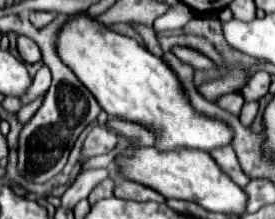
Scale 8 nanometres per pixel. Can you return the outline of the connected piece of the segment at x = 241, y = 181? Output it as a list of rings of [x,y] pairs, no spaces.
[[[219,148],[219,150],[211,152],[211,156],[217,160],[217,164],[223,168],[223,172],[227,172],[231,176],[231,180],[235,180],[241,188],[245,188],[249,184],[249,176],[243,172],[233,148]]]

